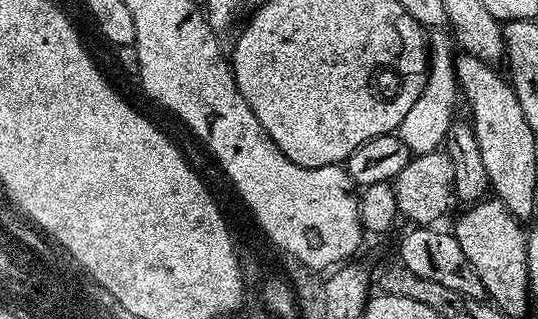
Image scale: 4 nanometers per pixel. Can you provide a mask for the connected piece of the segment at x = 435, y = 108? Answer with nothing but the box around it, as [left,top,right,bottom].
[399,31,459,154]

